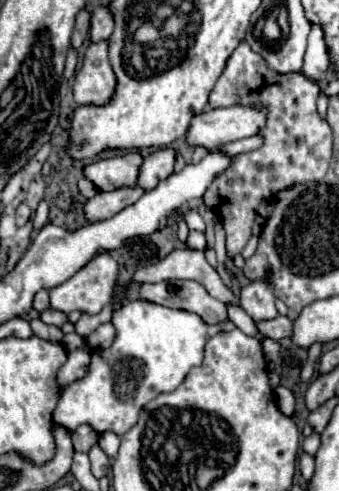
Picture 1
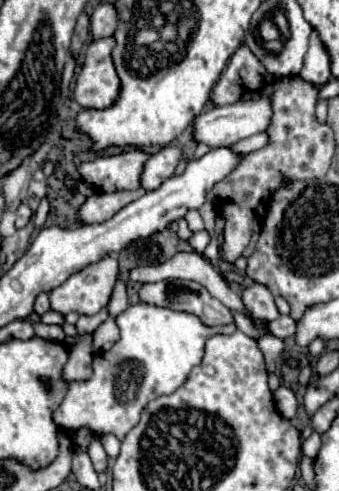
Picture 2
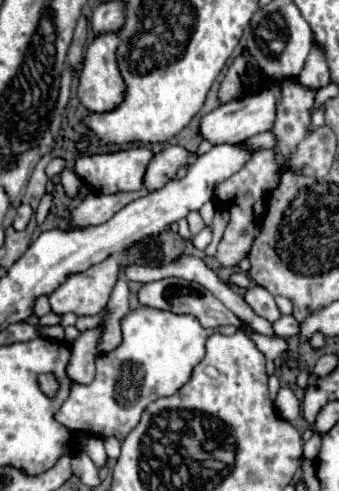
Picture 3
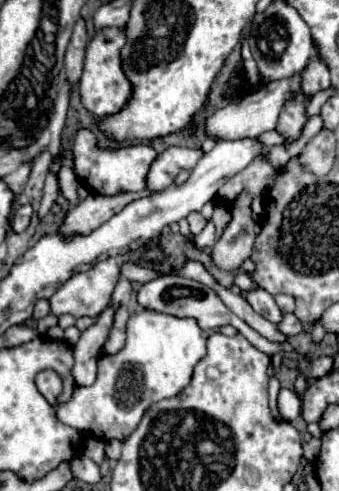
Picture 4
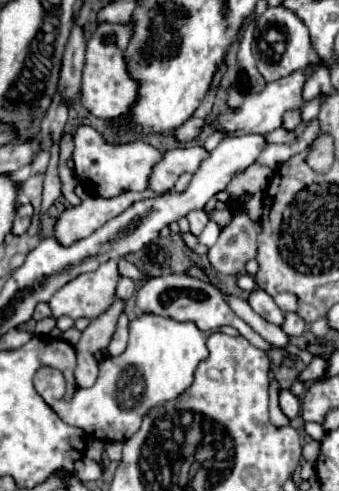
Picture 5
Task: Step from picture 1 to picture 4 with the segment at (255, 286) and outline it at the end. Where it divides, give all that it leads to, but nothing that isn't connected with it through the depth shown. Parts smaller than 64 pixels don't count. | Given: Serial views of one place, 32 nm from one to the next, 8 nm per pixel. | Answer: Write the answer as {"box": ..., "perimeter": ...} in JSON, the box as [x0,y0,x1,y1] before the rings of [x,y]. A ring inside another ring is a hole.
{"box":[246,288,282,324],"perimeter":[[[262,288],[250,290],[248,296],[246,296],[246,300],[248,300],[250,306],[254,308],[254,312],[258,312],[260,316],[264,316],[266,320],[270,320],[270,322],[274,322],[274,324],[278,324],[278,322],[282,320],[282,312],[280,312],[280,308],[276,306],[274,298],[272,298],[268,292],[264,292]]]}

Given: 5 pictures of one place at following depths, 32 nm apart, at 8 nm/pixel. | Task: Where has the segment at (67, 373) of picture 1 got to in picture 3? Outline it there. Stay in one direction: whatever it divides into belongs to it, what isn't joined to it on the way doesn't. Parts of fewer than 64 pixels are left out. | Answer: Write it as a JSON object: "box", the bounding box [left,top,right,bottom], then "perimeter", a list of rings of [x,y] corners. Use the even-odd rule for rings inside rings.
{"box":[68,324,102,384],"perimeter":[[[102,324],[80,334],[72,344],[72,364],[68,366],[68,376],[78,384],[90,384],[94,380],[94,360],[98,356],[98,344],[102,340]]]}

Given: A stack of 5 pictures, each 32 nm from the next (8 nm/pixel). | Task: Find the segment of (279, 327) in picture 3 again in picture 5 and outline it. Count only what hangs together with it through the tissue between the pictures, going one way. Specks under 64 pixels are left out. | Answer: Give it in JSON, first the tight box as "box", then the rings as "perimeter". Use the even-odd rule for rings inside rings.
{"box":[282,312,306,336],"perimeter":[[[288,312],[286,314],[286,320],[282,324],[282,330],[288,334],[288,336],[302,336],[306,332],[306,322],[302,316],[298,316],[296,312]]]}

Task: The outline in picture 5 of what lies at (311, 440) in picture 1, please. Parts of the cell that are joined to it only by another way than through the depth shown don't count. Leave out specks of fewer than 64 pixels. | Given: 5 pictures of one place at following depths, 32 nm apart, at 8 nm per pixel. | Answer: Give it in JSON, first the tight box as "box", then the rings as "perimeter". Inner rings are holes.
{"box":[302,440,320,462],"perimeter":[[[312,440],[312,442],[304,444],[304,448],[302,448],[302,458],[304,458],[304,460],[308,460],[308,462],[316,462],[318,452],[320,452],[320,442]]]}

